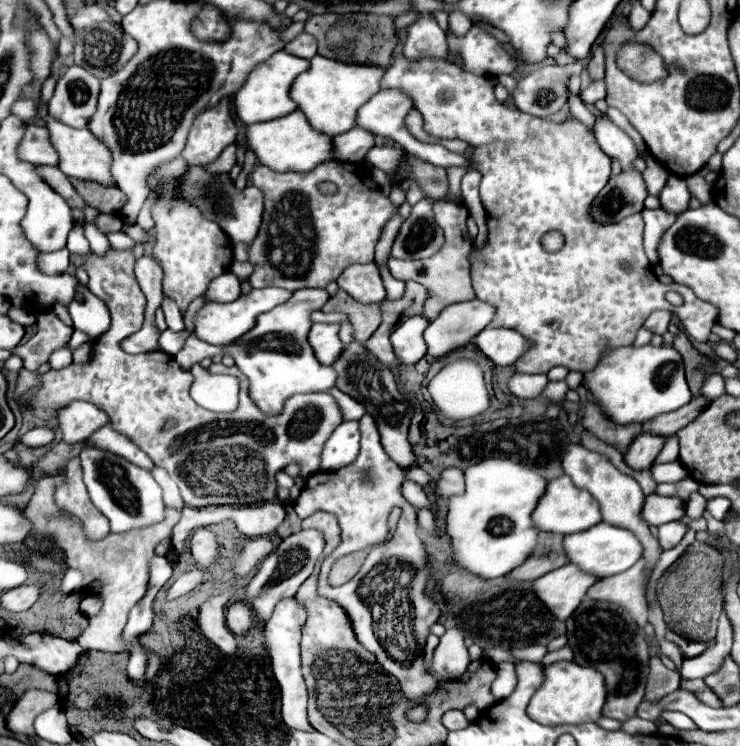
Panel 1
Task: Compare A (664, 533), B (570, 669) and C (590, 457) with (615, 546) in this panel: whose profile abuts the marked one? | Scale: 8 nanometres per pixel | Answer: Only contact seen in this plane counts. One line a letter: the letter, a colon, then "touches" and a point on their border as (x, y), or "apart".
A: apart
B: apart
C: touches (629, 531)

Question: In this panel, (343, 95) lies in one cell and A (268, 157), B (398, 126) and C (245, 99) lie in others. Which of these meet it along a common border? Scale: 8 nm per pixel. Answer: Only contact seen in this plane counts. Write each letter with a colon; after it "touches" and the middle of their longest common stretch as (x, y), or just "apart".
A: touches (310, 125)
B: touches (363, 104)
C: touches (293, 82)

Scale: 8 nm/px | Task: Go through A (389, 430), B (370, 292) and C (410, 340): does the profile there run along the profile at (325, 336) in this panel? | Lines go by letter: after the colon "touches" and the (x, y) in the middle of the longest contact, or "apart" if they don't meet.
A: touches (338, 355)
B: apart
C: apart

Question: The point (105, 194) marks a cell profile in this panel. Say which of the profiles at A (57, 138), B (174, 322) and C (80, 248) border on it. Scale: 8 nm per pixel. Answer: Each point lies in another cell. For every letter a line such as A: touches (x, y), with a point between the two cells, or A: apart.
A: touches (94, 181)
B: apart
C: apart

